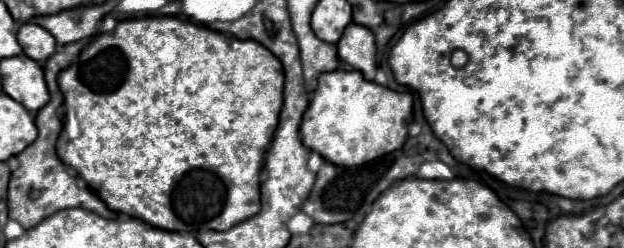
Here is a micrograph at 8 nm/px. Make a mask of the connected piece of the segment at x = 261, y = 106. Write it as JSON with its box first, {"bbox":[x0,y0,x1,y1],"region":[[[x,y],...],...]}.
{"bbox":[57,16,283,232],"region":[[[143,16],[143,18],[121,20],[117,22],[113,32],[95,36],[95,40],[87,48],[79,54],[73,78],[69,78],[69,74],[59,74],[59,88],[65,96],[67,112],[65,112],[65,128],[57,140],[57,152],[59,158],[67,166],[71,166],[111,210],[139,218],[155,228],[175,230],[175,232],[227,230],[259,212],[261,208],[259,172],[265,148],[273,138],[279,112],[283,106],[283,66],[277,56],[273,56],[257,40],[239,40],[231,34],[215,32],[209,30],[207,26],[203,28],[175,16]]]}

